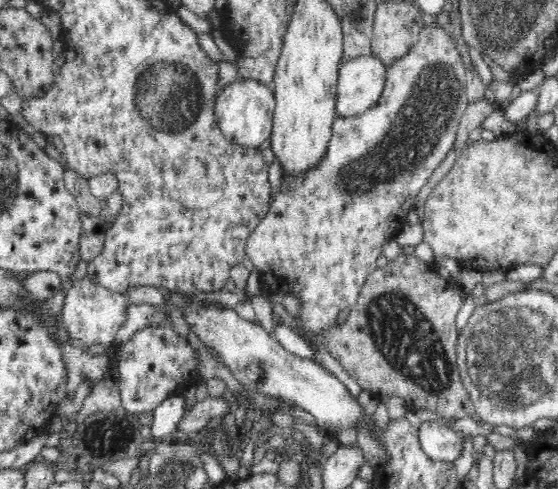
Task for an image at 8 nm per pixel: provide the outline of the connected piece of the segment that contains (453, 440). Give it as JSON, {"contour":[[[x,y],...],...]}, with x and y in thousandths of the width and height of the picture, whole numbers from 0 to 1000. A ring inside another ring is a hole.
{"contour":[[[787,859],[783,873],[780,873],[780,865],[762,865],[762,869],[754,869],[754,890],[749,890],[749,894],[754,896],[754,916],[758,924],[785,949],[821,941],[828,933],[832,906],[835,906],[839,892],[837,885],[826,885],[814,877],[812,867],[808,867],[808,863],[797,863],[797,859]]]}

